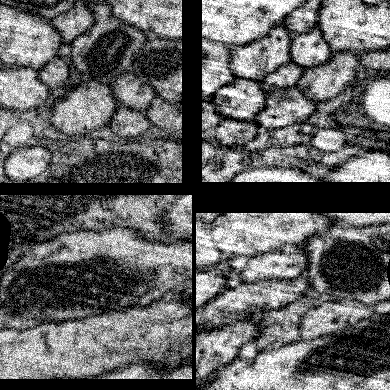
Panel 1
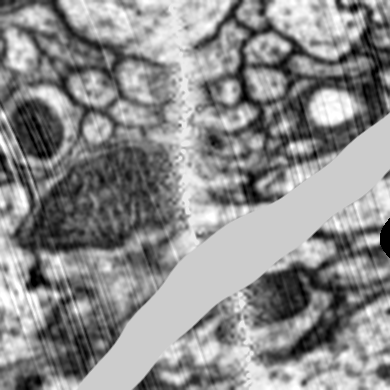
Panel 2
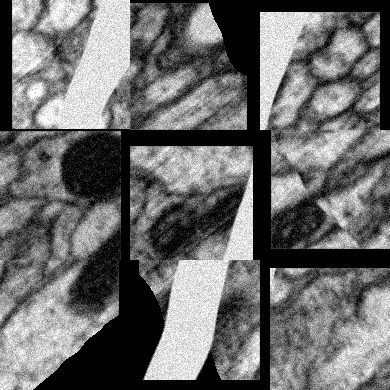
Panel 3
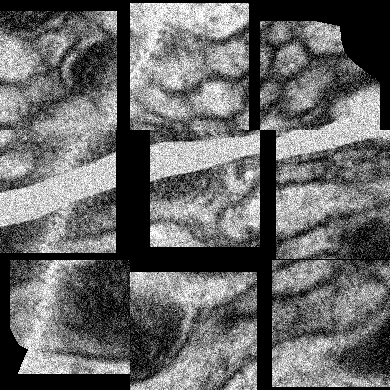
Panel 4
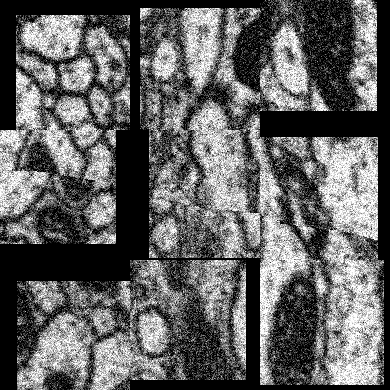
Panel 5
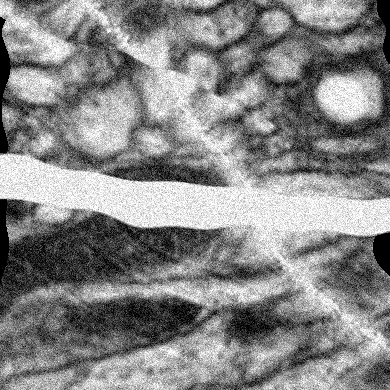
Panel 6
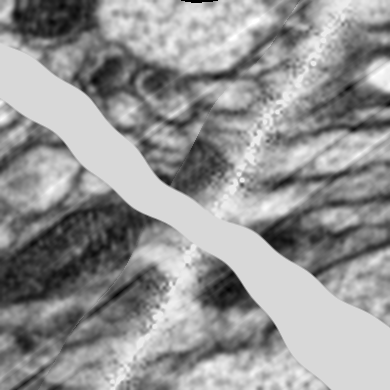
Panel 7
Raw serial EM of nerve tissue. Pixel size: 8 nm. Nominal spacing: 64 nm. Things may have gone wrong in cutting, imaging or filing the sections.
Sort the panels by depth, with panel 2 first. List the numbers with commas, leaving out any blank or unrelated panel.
2, 7, 6, 4, 1, 5, 3

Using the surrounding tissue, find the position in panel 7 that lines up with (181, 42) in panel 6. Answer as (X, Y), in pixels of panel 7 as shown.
(202, 102)

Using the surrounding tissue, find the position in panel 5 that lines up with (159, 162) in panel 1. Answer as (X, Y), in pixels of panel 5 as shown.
(207, 215)

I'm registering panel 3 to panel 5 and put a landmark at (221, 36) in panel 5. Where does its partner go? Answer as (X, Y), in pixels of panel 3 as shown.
(212, 122)

